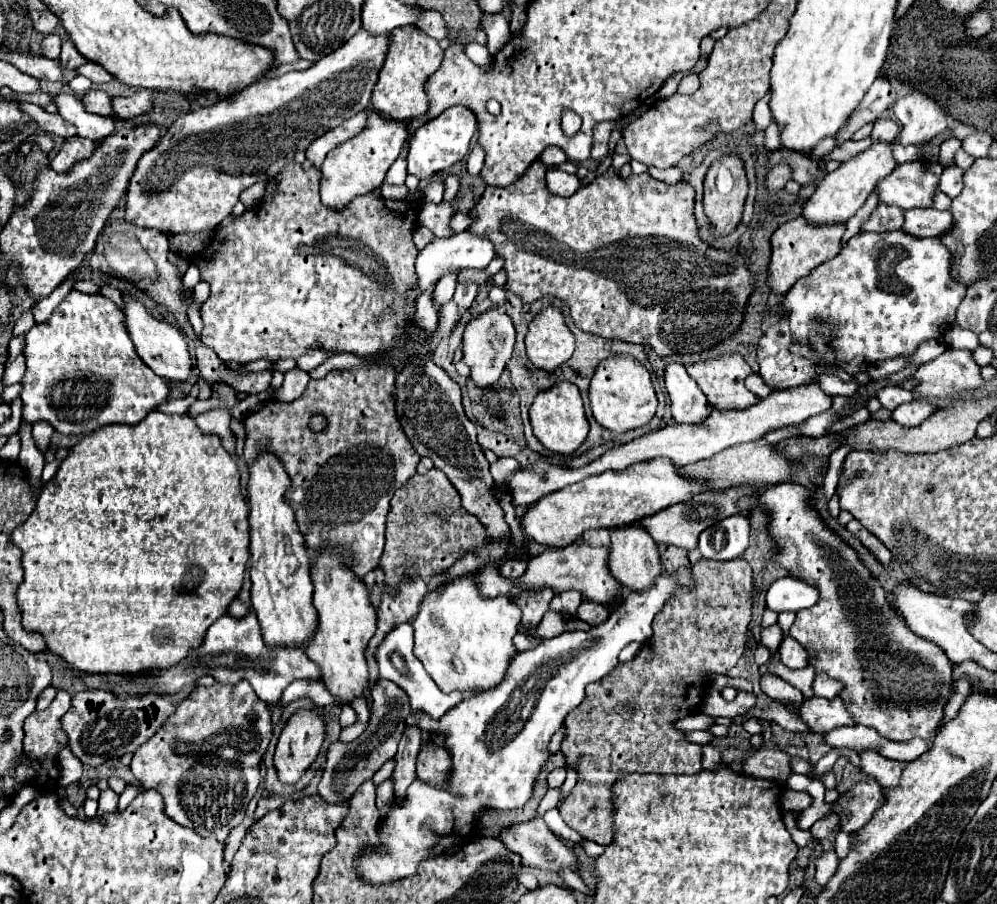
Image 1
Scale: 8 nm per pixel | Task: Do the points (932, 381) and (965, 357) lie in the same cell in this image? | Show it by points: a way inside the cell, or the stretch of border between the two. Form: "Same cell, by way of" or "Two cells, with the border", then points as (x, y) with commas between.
Same cell, by way of (941, 361)

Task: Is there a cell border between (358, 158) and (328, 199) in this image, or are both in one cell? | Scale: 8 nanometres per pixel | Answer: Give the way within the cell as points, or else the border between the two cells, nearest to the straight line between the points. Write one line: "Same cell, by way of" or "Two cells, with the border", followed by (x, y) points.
Same cell, by way of (348, 188)

